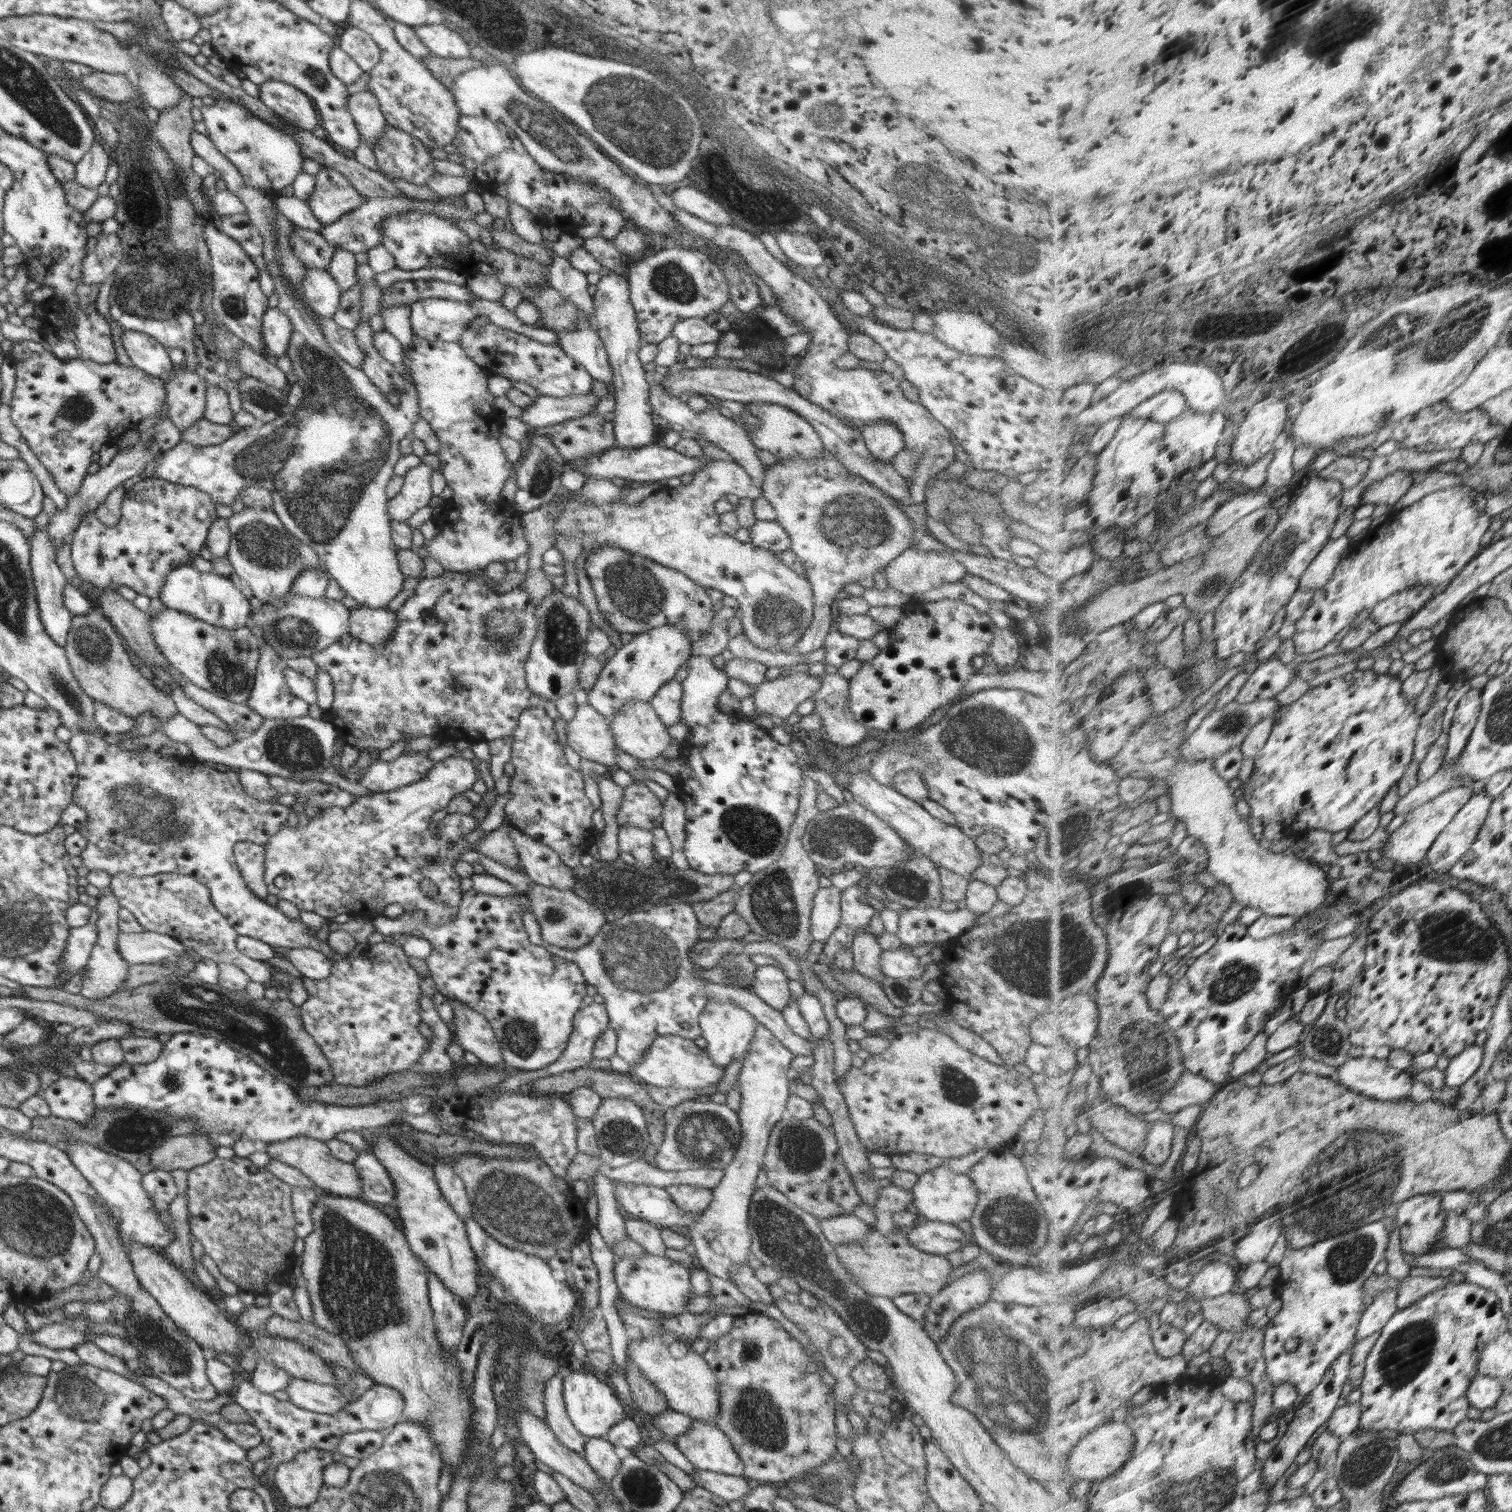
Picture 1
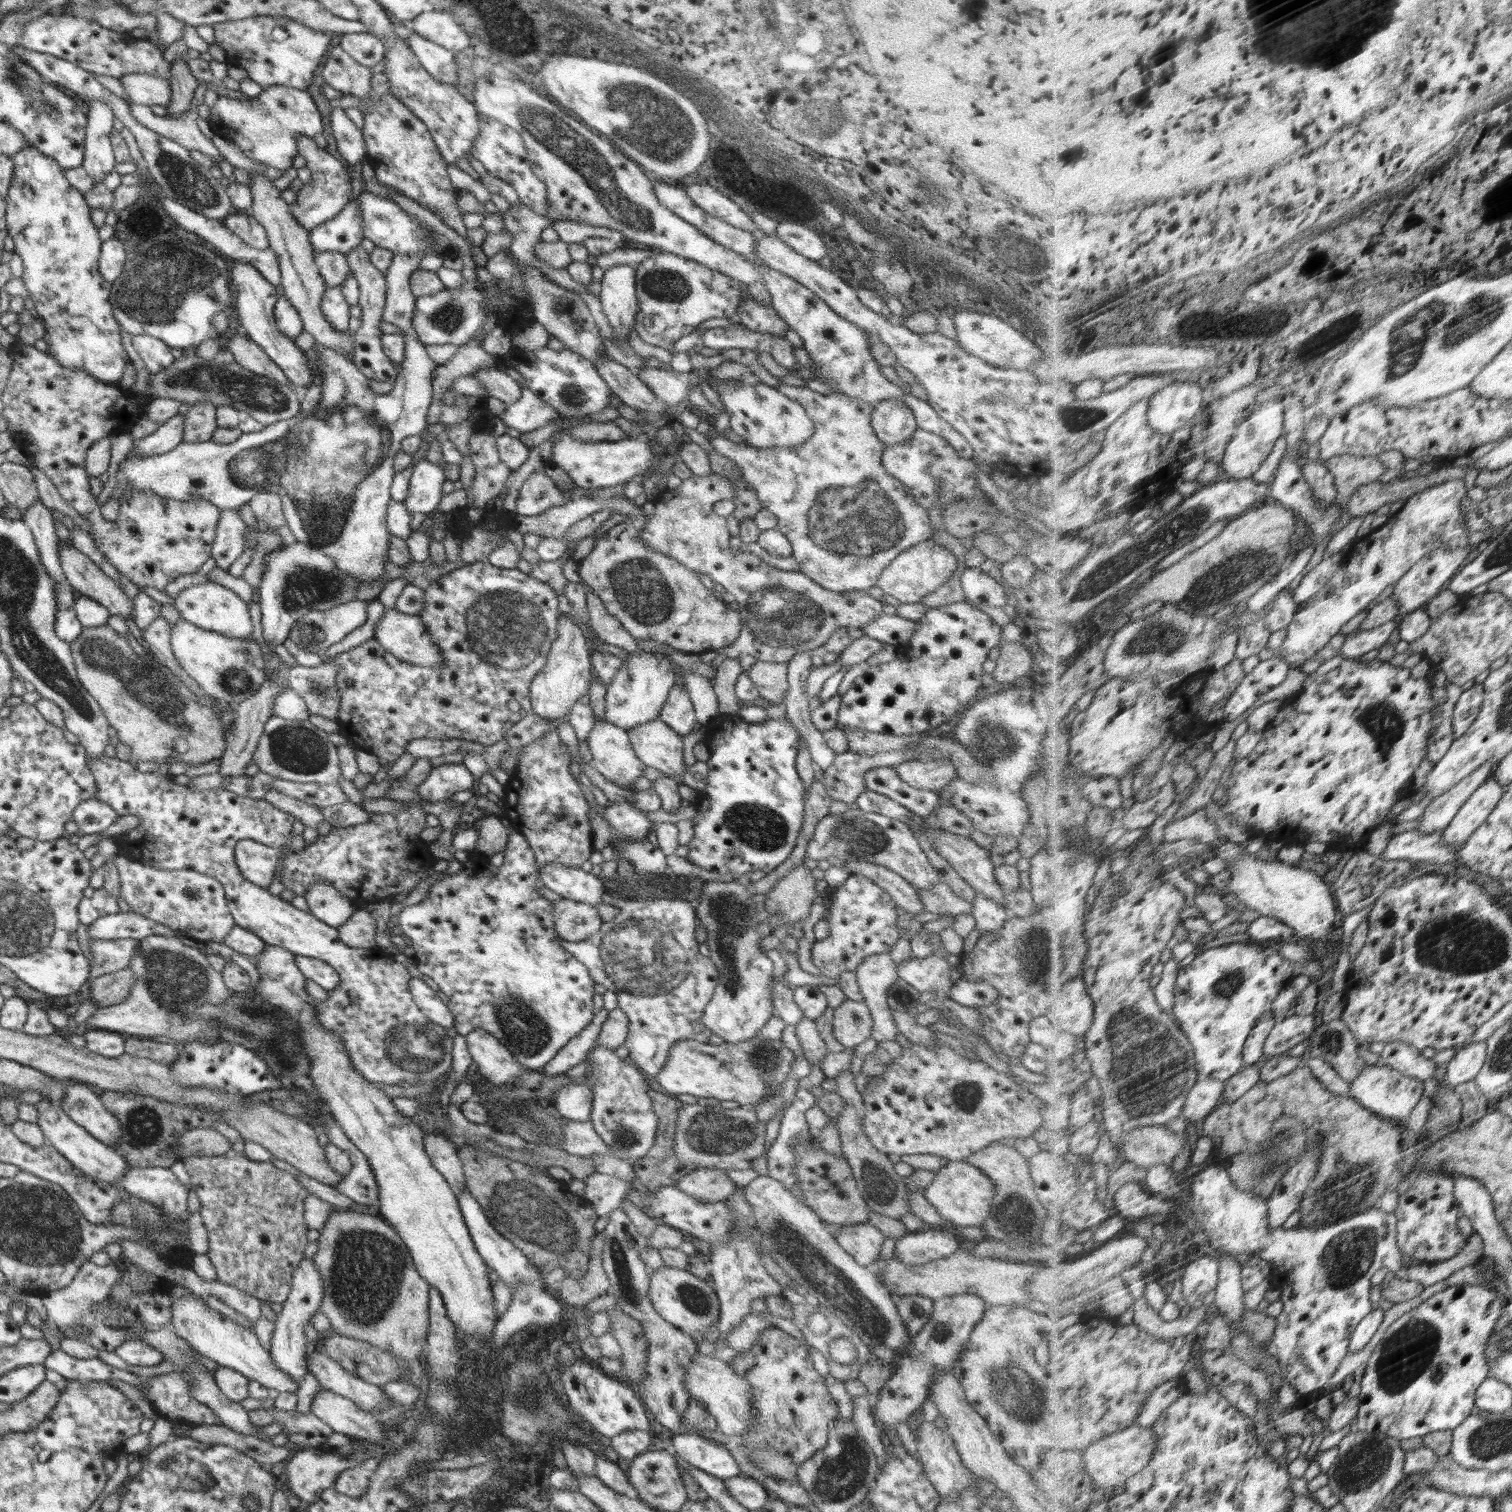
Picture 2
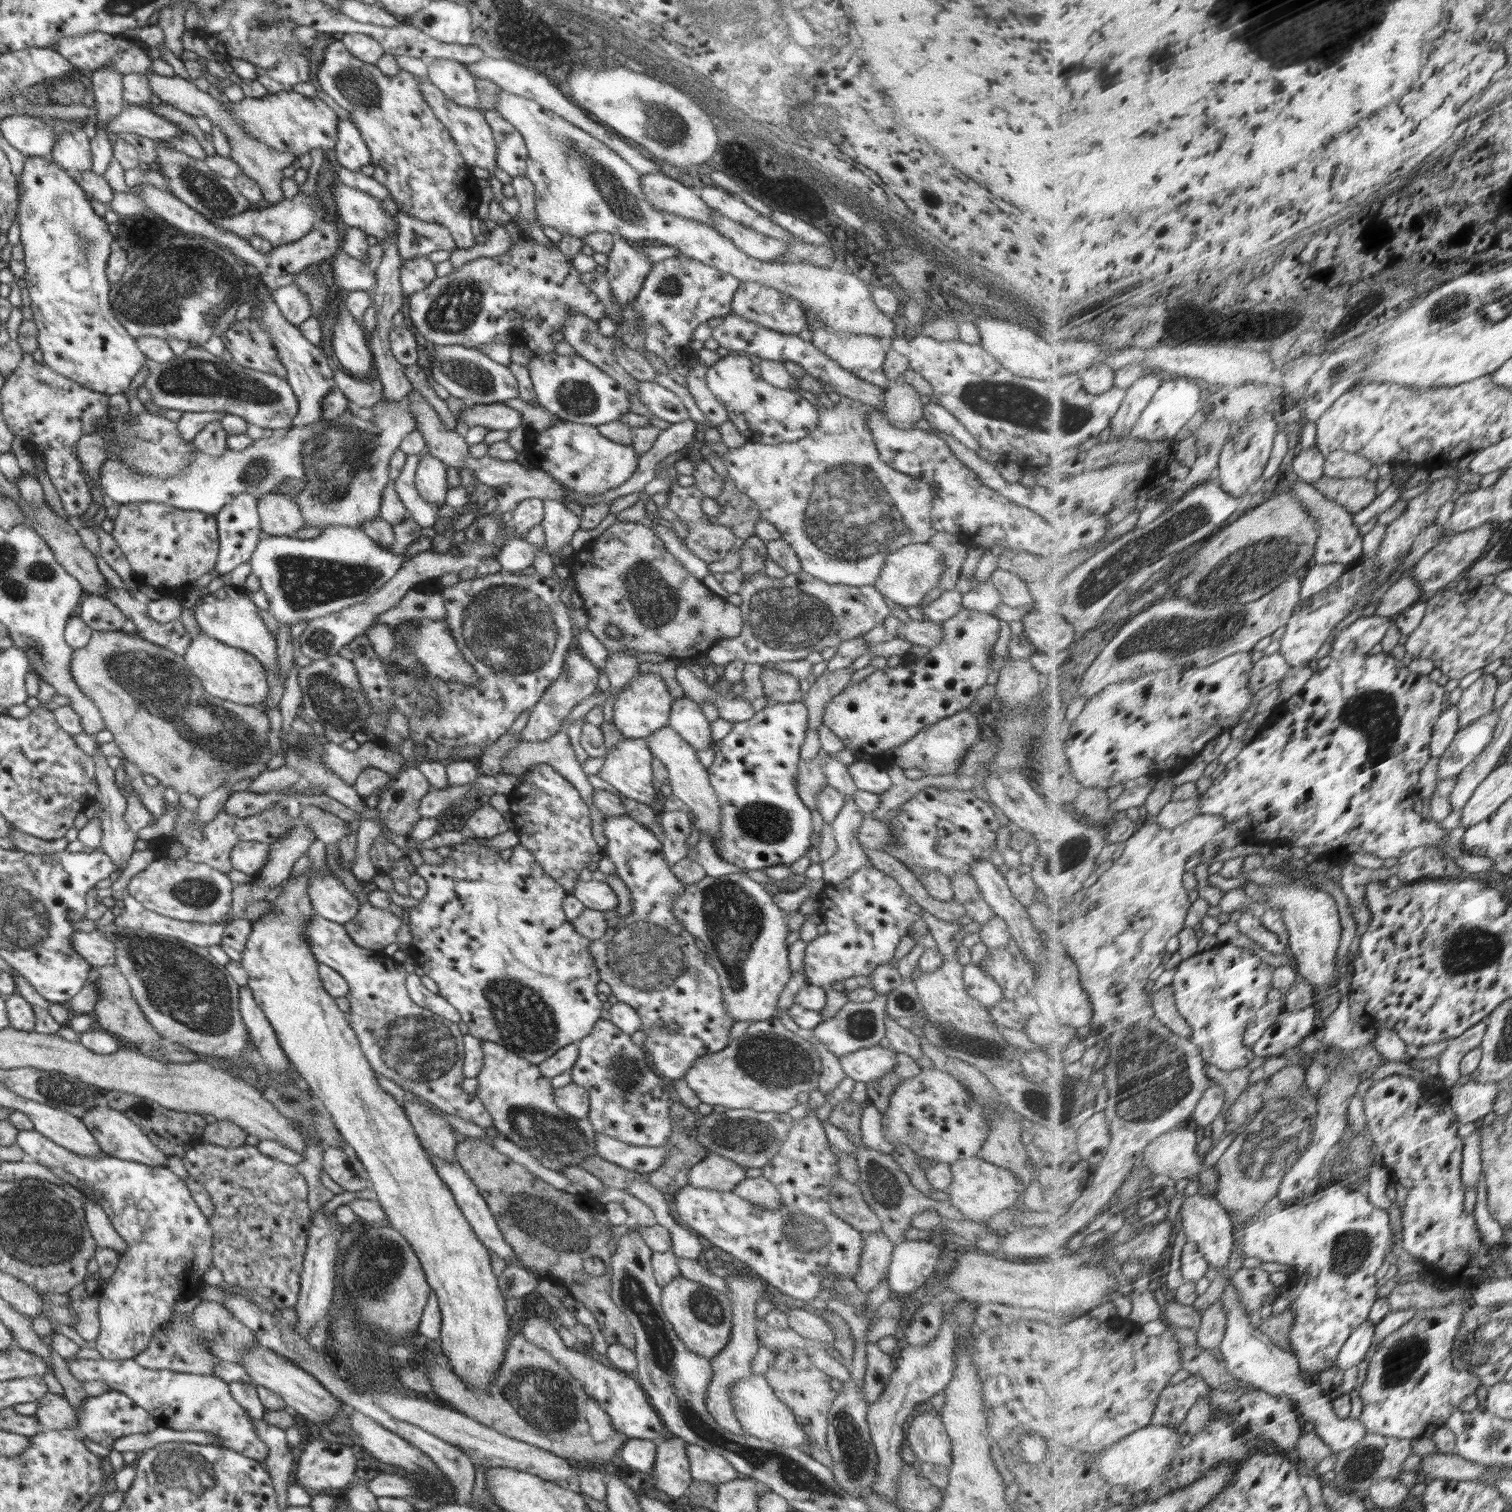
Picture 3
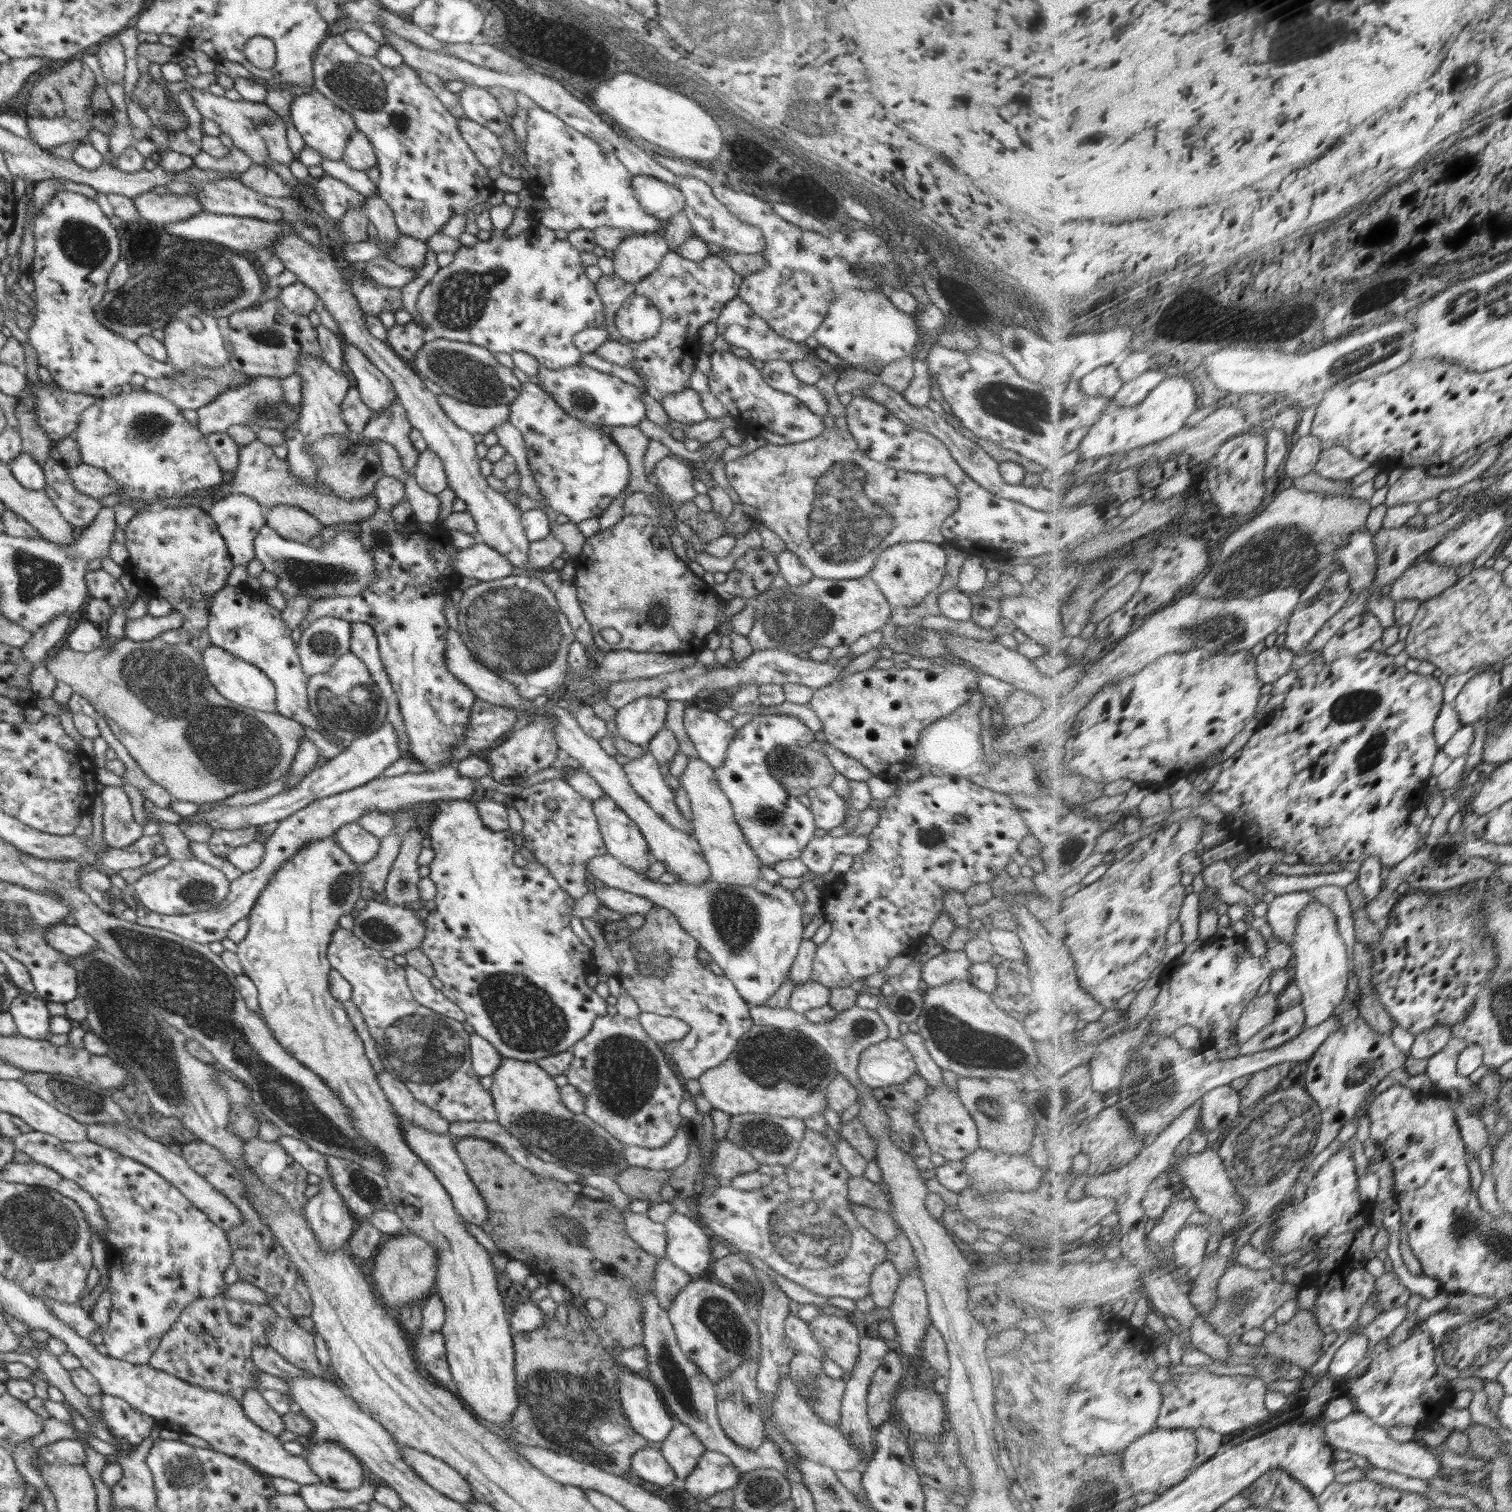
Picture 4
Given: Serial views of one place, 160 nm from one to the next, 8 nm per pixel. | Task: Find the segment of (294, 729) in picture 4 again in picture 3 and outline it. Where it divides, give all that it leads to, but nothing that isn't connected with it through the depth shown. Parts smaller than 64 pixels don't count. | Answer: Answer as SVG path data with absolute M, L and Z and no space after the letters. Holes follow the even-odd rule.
M93 630L88 644L84 648L76 649L72 653L70 670L72 677L74 677L74 683L80 687L80 691L82 691L101 712L106 728L112 732L114 736L113 741L118 745L118 748L122 750L125 758L138 766L142 773L146 772L146 774L151 774L156 777L159 784L163 787L171 786L178 793L187 792L188 794L194 794L198 799L202 799L223 784L234 785L236 782L240 782L240 780L246 778L253 780L257 776L260 776L260 773L266 770L266 764L270 762L270 758L273 756L272 750L268 745L270 721L268 721L266 713L263 713L259 707L236 704L229 700L222 700L220 697L208 694L204 691L200 680L194 676L195 674L192 674L184 657L174 654L171 650L162 648L156 643L148 642L136 634L129 635L122 630L110 632Z

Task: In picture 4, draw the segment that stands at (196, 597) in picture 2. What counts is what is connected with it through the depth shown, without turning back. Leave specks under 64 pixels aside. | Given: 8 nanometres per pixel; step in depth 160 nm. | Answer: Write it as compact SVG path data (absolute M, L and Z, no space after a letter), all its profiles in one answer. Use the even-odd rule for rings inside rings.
M240 584L226 585L209 606L207 631L211 643L259 668L275 687L276 713L299 722L305 728L323 730L323 724L311 713L307 701L308 680L304 676L291 632L278 610L266 603L261 592Z

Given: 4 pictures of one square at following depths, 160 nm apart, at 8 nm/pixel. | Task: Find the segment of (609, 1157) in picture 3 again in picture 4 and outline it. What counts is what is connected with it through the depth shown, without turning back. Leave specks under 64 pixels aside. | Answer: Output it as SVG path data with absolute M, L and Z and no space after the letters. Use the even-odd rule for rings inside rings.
M680 1127L671 1142L662 1148L648 1149L642 1146L623 1145L626 1164L666 1173L678 1168L688 1158L690 1149L688 1130L688 1127Z

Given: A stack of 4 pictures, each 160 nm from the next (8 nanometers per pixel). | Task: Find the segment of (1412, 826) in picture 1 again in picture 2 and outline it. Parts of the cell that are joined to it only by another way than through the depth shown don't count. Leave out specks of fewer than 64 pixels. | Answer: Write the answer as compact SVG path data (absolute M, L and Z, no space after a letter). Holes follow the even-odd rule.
M1494 761L1484 763L1470 777L1436 798L1421 818L1421 826L1417 830L1427 835L1445 831L1474 793L1494 776L1496 767Z

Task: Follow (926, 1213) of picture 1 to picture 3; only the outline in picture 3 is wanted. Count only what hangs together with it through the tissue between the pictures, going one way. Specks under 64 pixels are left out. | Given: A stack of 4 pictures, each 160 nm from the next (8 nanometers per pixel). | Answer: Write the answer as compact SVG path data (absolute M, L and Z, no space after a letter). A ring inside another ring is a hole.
M978 1157L965 1158L950 1164L950 1172L953 1181L946 1190L951 1198L950 1204L960 1210L966 1220L980 1224L1001 1210L1009 1209L1017 1200L1023 1199L1021 1192L1028 1189L1010 1170L994 1166Z

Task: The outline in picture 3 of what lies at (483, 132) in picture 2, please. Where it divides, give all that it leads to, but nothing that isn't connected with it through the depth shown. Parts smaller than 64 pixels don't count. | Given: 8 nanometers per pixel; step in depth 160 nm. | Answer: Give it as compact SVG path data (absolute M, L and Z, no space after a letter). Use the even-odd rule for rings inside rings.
M485 110L483 114L496 143L497 168L505 170L511 177L524 176L530 158L520 131L496 110Z

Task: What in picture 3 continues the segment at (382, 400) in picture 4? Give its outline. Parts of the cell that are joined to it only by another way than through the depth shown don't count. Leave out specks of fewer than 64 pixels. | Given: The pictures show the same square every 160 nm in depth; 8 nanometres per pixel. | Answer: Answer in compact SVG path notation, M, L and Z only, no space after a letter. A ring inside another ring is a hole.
M345 306L340 307L338 311L332 346L336 358L351 376L368 378L368 374L374 370L373 354L368 346L367 334Z

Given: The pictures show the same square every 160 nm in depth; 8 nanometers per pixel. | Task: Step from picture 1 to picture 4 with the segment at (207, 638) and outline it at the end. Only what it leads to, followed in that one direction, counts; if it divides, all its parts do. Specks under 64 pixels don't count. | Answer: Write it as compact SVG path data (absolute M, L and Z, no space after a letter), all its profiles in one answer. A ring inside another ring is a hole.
M214 646L201 651L201 657L206 667L208 682L214 686L224 698L234 704L248 707L258 711L276 713L276 693L274 684L259 668L248 664L245 660L226 652L226 650Z

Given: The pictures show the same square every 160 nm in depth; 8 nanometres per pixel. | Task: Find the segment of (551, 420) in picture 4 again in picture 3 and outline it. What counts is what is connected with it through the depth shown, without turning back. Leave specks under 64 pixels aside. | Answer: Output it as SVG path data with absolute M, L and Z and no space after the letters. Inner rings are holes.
M558 421L539 432L527 431L524 454L534 468L546 472L571 491L566 500L581 503L583 507L590 505L595 496L624 484L639 464L631 446L611 442L594 426L569 421Z

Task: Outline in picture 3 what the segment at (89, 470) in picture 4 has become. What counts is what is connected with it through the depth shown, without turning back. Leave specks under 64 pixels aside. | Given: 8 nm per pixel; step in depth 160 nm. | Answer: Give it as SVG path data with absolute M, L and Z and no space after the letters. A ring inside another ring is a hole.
M407 394L400 403L388 403L380 400L370 408L374 412L372 421L364 421L354 415L354 409L348 406L344 415L338 417L344 421L344 426L335 426L333 423L322 423L317 426L288 427L280 438L264 438L252 440L252 445L242 451L226 448L222 456L210 456L196 448L192 448L192 463L176 477L158 479L146 473L138 473L124 463L124 458L114 456L100 468L100 485L103 492L120 505L135 502L159 502L175 506L182 510L197 510L206 514L215 515L226 503L237 494L248 493L256 498L268 491L282 488L284 482L296 479L304 484L304 489L293 494L292 501L300 507L305 518L305 526L312 525L323 530L328 525L351 526L361 529L363 522L380 517L380 507L384 488L390 482L389 461L392 454L399 450L402 440L416 431L416 419L412 415L412 401Z

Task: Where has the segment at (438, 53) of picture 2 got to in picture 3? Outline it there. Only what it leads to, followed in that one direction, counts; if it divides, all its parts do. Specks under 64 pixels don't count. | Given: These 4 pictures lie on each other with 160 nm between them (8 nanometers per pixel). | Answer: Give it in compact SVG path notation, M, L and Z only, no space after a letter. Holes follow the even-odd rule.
M428 58L425 61L430 80L448 99L462 107L480 109L475 80L462 62L448 58Z

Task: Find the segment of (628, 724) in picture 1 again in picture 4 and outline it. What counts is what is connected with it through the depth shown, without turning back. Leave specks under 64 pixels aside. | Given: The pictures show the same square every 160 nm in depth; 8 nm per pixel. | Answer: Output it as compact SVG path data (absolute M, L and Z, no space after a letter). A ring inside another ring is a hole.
M688 757L688 765L680 775L679 782L684 794L690 799L693 819L693 837L702 849L703 857L708 863L712 879L716 882L730 884L731 887L754 887L761 879L762 863L752 847L745 841L743 832L735 823L735 814L729 798L718 786L715 770L702 759Z

